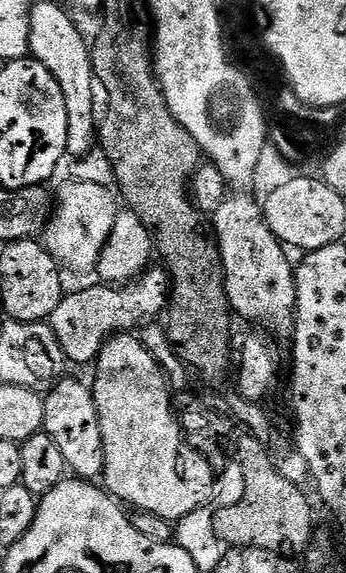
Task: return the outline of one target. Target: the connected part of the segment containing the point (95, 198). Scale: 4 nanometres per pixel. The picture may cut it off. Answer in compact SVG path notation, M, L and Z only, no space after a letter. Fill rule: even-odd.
M91 181L65 184L57 199L57 207L55 209L54 206L41 237L44 248L66 270L69 268L75 273L92 272L114 227L119 205L105 186Z

